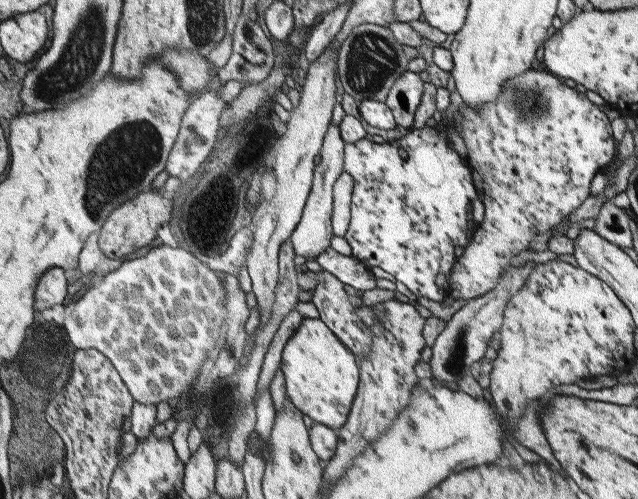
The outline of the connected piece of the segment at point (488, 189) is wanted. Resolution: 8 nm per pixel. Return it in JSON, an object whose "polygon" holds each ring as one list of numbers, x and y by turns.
{"polygon":[[526,70,518,76,514,76,508,80,505,85,505,93,500,94,493,102,486,102,482,104,480,108,471,108,466,104,461,105,460,113,463,115,461,120,461,130,459,134,465,141,467,150,469,152,469,166,471,166,472,176,474,178,475,185,477,186,478,195,482,198,482,202,485,206,485,219,479,230,474,232,472,244,466,246,463,252,459,255,460,260,457,261,456,266,452,269,450,274,449,296,454,299,463,298,469,300,470,298,477,298,483,296,493,290,498,280,505,273,505,269,510,266,511,258,517,256,519,252,528,250,530,248,530,242,535,238,536,234,542,232,549,232,557,224,561,224,567,214,571,214,574,210,577,210,585,202,586,198,589,198,591,192,591,181,593,177,597,175,597,172,607,166,613,158,615,158,615,140,613,140,613,134,611,134,611,124,609,124,609,118,597,108,596,104,593,104,585,93,578,92,575,88,571,88,565,84,561,84,555,76,551,76,547,70]]}

